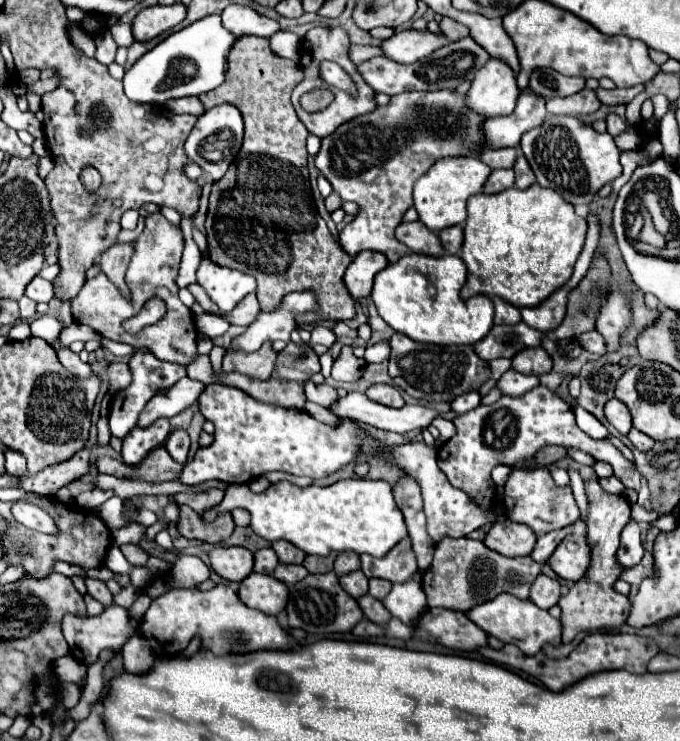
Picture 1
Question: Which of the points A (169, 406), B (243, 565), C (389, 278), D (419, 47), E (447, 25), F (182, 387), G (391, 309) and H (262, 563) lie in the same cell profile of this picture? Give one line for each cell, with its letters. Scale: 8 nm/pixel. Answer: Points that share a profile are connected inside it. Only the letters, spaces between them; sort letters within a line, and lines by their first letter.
A F
B
C G
D
E
H

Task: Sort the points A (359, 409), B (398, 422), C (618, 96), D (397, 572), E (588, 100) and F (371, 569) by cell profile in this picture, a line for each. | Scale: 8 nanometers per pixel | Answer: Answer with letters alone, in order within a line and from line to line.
A B
C
D F
E

